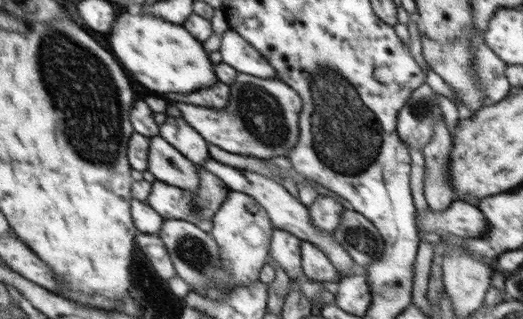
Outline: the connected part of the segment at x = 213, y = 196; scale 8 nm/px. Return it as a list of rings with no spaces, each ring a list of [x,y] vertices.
[[[197,166],[199,178],[197,191],[189,191],[155,180],[152,183],[151,193],[146,199],[149,204],[163,219],[180,219],[210,232],[213,227],[213,216],[219,211],[223,202],[228,198],[230,189],[226,187],[220,177],[217,177],[203,166]]]

